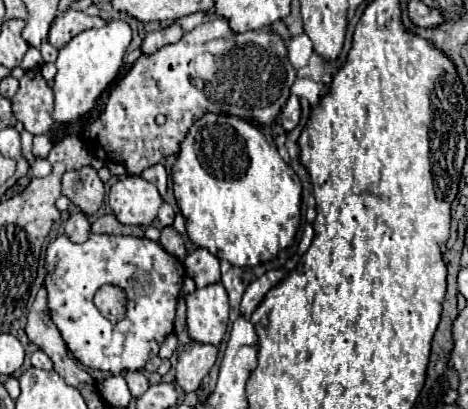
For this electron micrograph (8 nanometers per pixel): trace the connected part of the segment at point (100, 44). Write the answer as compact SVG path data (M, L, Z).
M114 20L102 28L80 32L60 50L58 60L56 60L58 72L54 76L54 86L52 86L54 96L56 96L52 118L58 124L74 122L96 106L100 94L116 78L124 62L124 54L126 54L130 40L132 40L130 26L122 20Z

